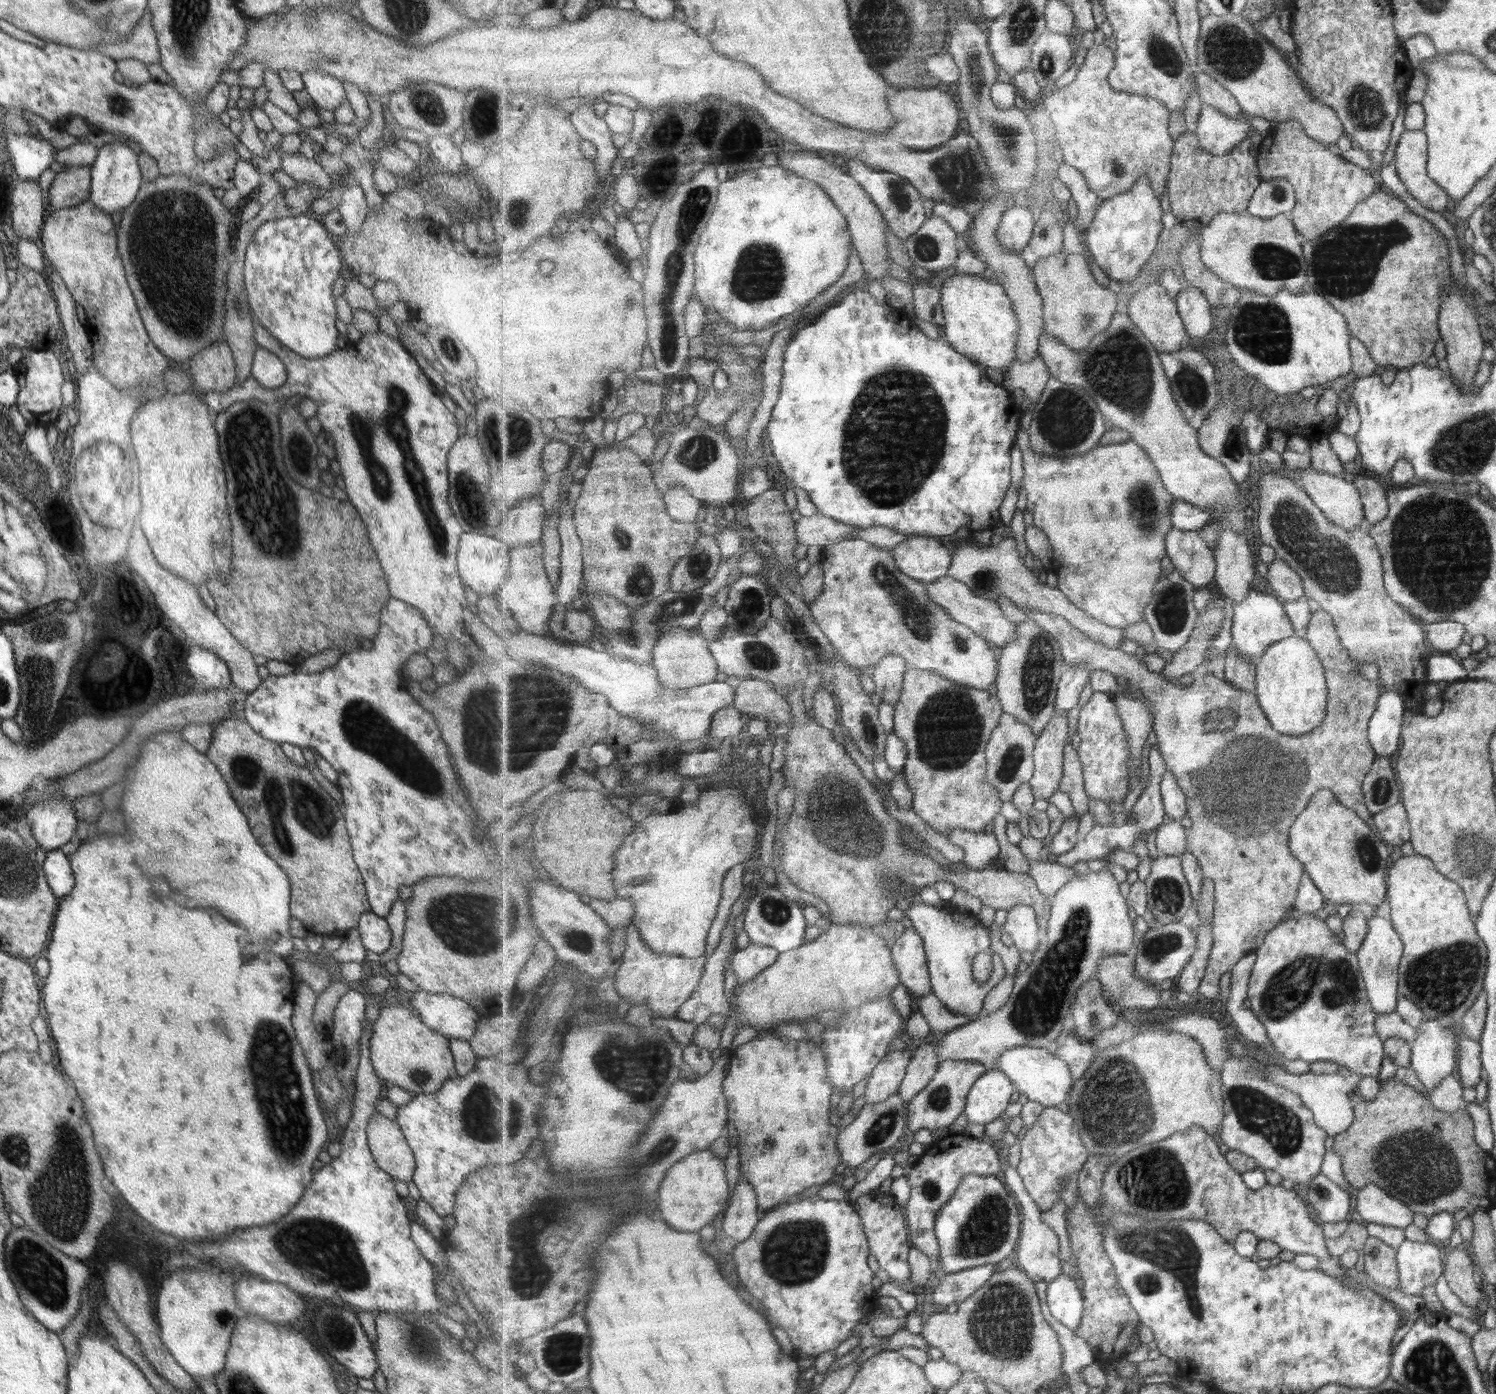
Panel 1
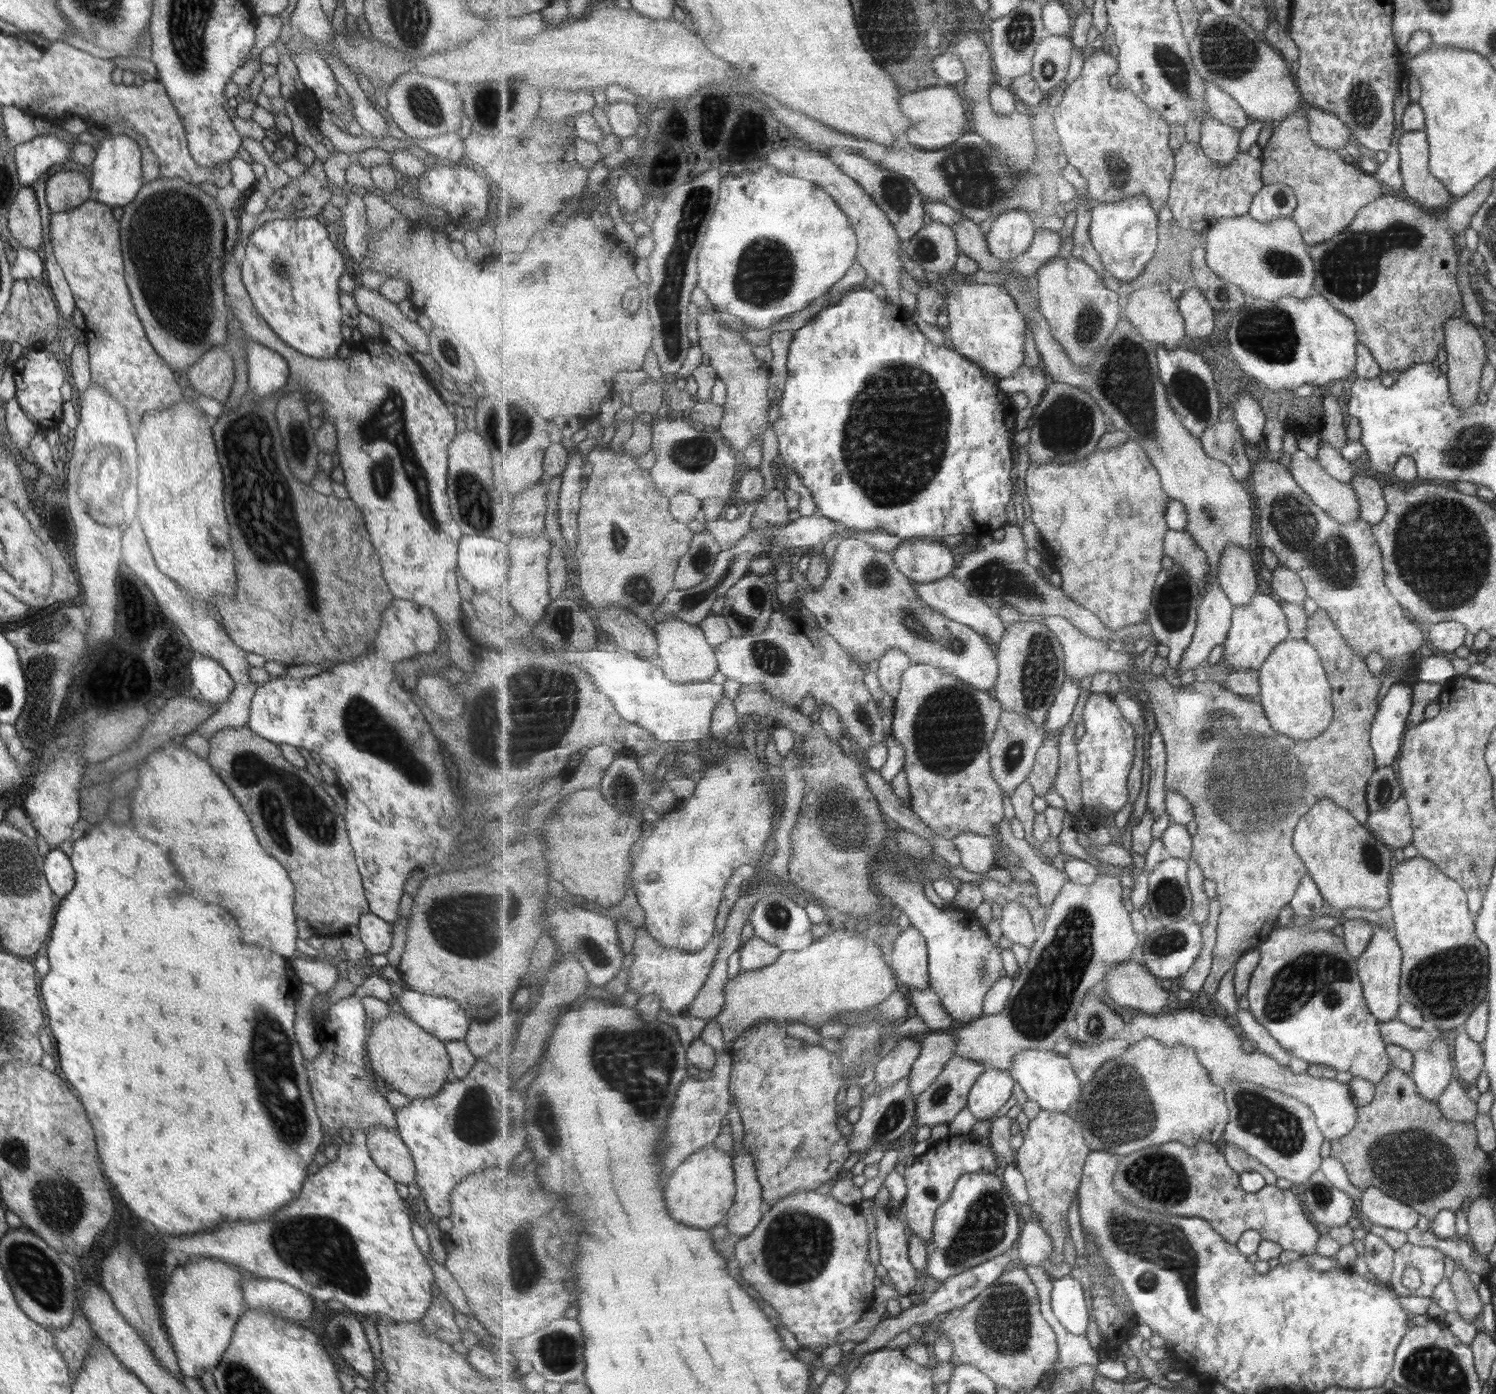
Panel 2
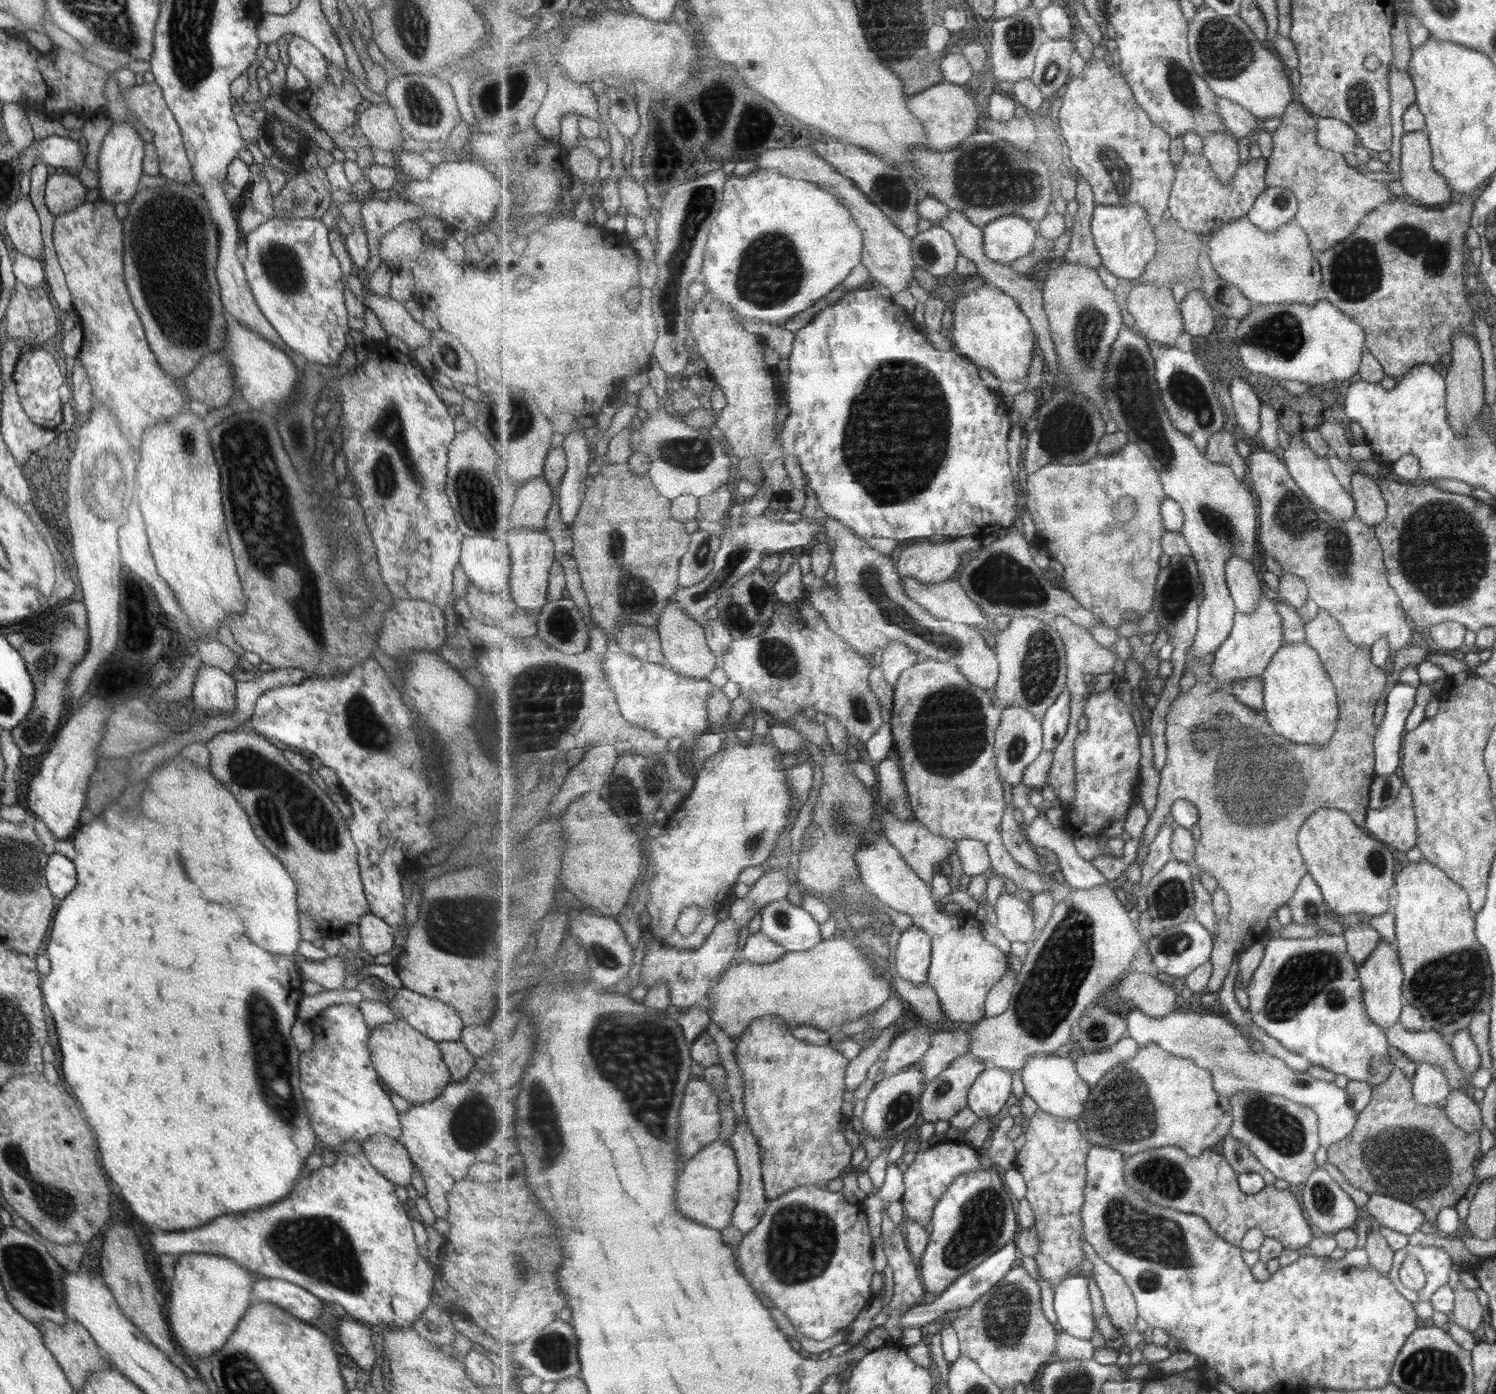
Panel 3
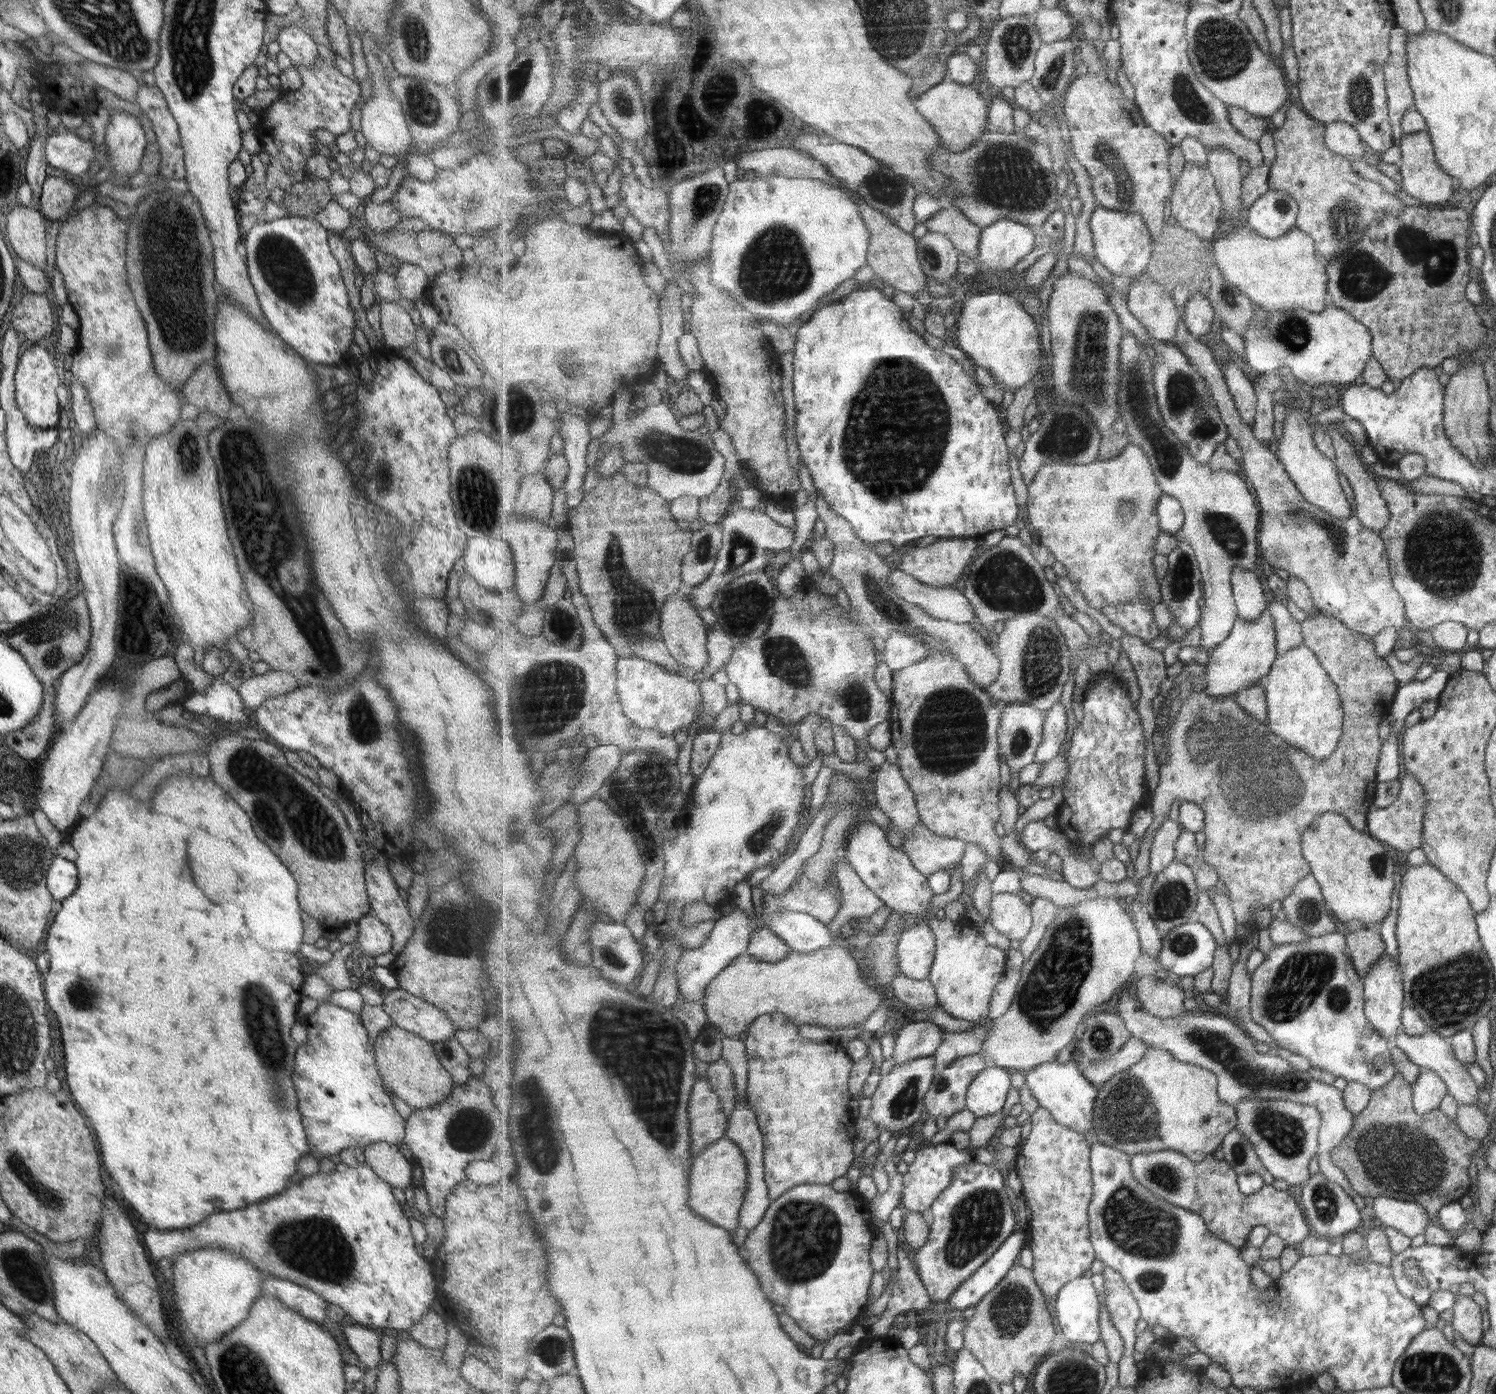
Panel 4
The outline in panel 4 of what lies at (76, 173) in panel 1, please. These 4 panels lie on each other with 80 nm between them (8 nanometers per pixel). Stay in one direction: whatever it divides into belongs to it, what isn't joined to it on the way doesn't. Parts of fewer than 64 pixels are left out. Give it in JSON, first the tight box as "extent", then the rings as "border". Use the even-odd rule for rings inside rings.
{"extent":[38,176,78,222],"border":[[[46,176],[38,198],[40,215],[51,222],[61,220],[75,202],[75,193],[78,190],[77,185],[72,184],[68,177]]]}

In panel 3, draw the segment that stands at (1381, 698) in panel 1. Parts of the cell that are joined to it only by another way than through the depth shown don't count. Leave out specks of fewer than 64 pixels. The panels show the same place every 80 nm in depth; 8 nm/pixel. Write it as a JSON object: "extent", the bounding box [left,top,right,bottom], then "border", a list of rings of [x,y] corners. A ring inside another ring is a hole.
{"extent":[1373,682,1416,776],"border":[[[1396,682],[1387,692],[1383,720],[1373,737],[1374,774],[1389,776],[1400,760],[1401,734],[1405,719],[1413,707],[1416,688]]]}

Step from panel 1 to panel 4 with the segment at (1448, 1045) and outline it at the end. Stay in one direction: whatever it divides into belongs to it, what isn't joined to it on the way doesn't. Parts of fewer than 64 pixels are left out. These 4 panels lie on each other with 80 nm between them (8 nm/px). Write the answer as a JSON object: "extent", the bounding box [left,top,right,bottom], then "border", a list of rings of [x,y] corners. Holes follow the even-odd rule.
{"extent":[1410,1070,1445,1115],"border":[[[1419,1070],[1417,1081],[1410,1086],[1412,1092],[1412,1108],[1417,1115],[1425,1115],[1438,1109],[1445,1094],[1445,1084],[1431,1071]]]}

